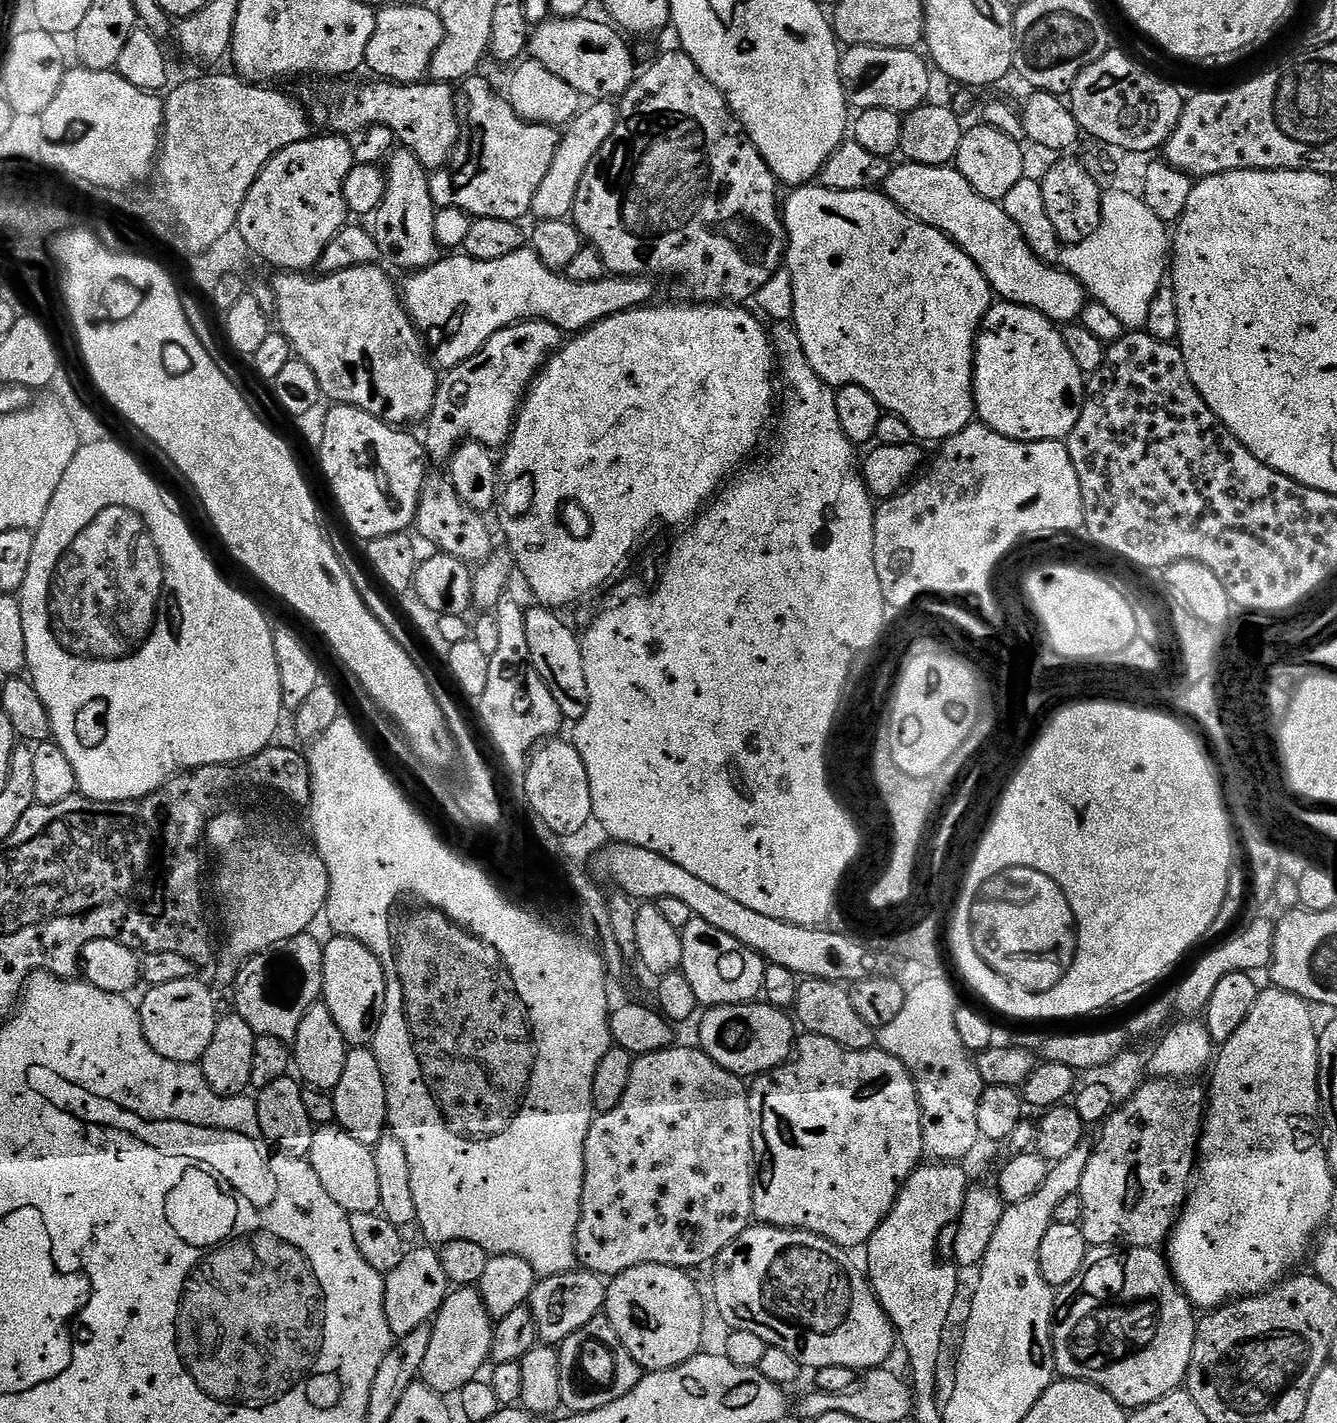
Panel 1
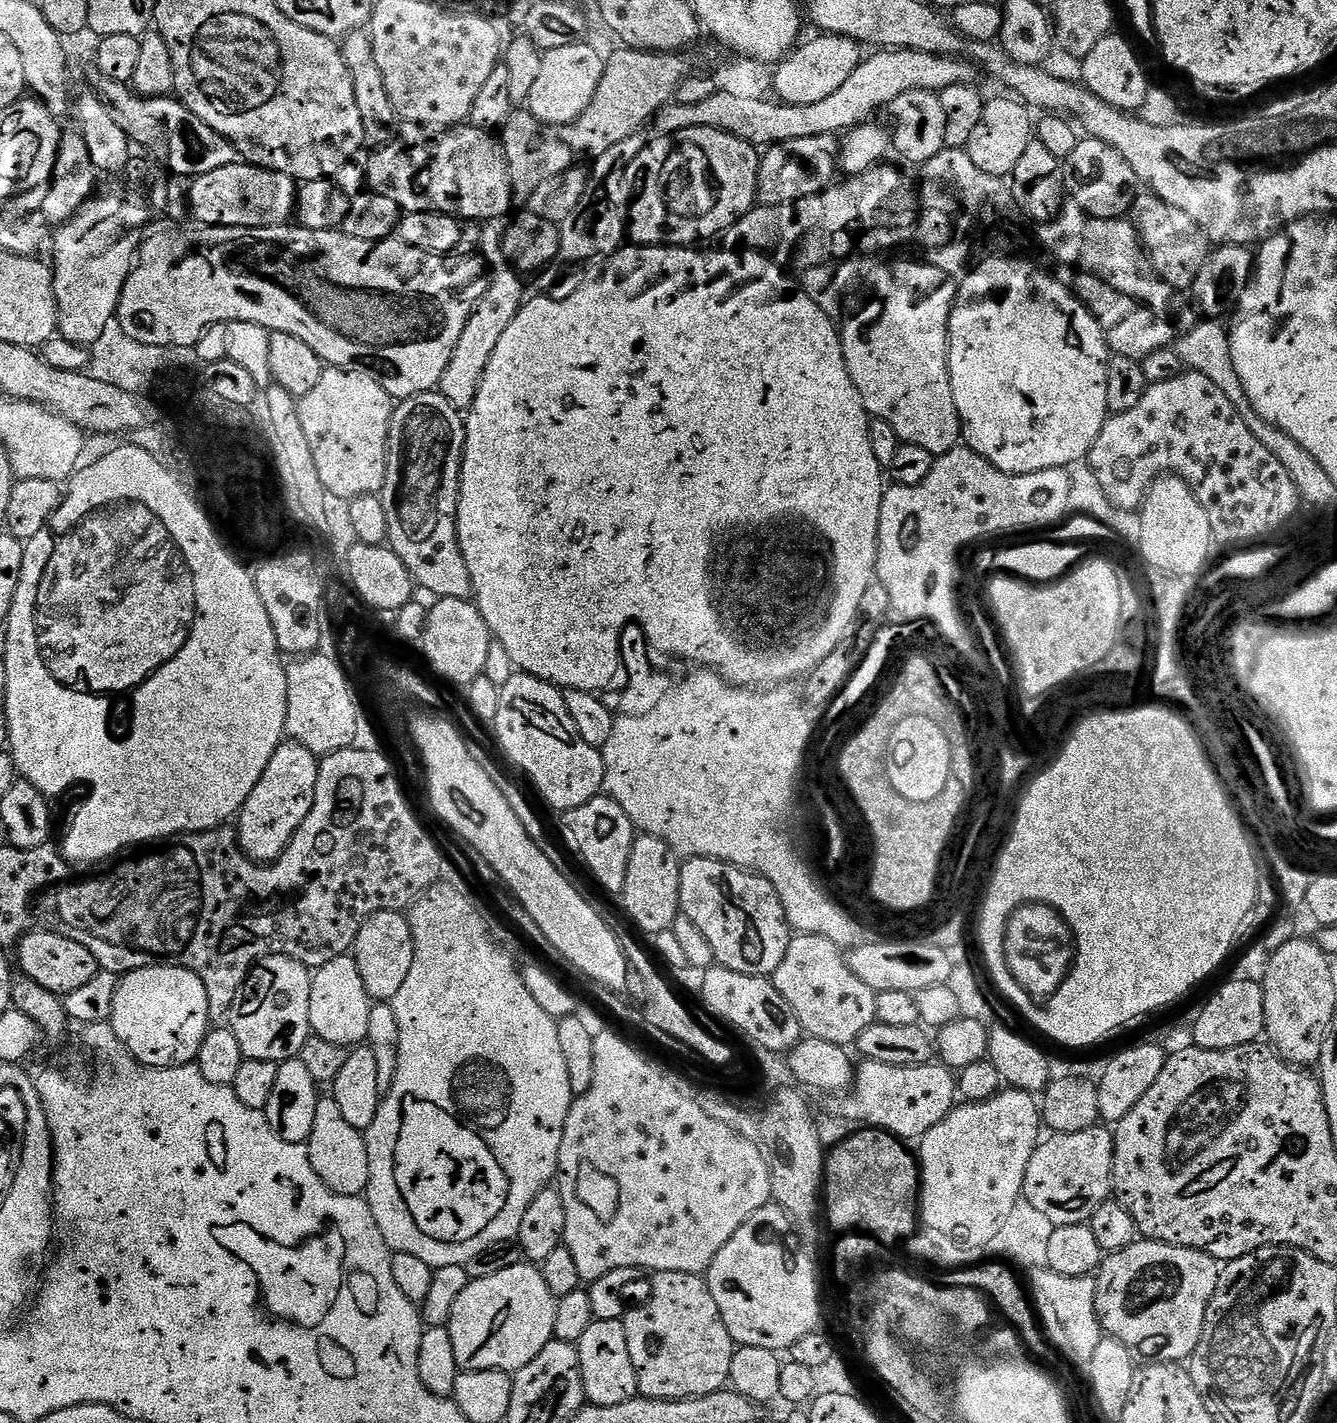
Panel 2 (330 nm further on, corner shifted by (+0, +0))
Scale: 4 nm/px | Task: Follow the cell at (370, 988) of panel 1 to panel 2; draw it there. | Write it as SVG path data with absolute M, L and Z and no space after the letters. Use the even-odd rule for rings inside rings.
M379 912L364 921L358 930L358 938L354 945L354 955L358 974L362 974L362 986L366 986L368 995L376 1002L390 1002L402 990L406 978L410 974L410 966L414 966L414 942L412 941L412 925L404 912Z

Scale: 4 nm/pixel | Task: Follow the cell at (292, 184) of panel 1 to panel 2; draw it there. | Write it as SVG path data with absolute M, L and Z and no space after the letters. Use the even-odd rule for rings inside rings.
M247 162L222 166L222 170L213 170L191 181L192 189L187 189L186 204L195 223L209 228L274 228L284 226L293 219L296 210L297 181L286 174L271 172L265 168L256 168Z

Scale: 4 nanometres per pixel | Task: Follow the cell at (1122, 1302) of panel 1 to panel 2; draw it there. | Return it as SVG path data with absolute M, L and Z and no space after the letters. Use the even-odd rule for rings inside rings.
M1143 1238L1126 1246L1126 1250L1105 1255L1094 1276L1096 1313L1101 1329L1111 1339L1122 1342L1139 1355L1141 1352L1142 1355L1148 1356L1144 1358L1155 1358L1160 1362L1187 1361L1198 1346L1198 1338L1202 1338L1206 1310L1210 1306L1210 1298L1214 1298L1220 1269L1221 1265L1210 1254Z

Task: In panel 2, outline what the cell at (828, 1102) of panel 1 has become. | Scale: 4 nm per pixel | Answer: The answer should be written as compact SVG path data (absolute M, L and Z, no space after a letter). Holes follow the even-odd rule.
M864 1060L855 1069L854 1083L843 1097L843 1115L860 1126L884 1129L904 1142L916 1142L946 1118L958 1100L958 1080L953 1069L939 1062L918 1066L890 1066Z

